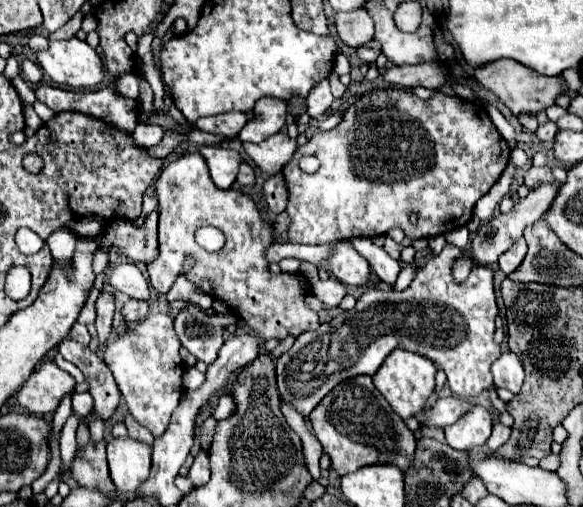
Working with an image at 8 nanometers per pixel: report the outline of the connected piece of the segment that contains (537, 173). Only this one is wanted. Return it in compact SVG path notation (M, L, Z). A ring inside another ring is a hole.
M530 167L524 175L524 183L526 183L528 189L536 189L538 185L550 183L550 181L554 181L550 167Z

